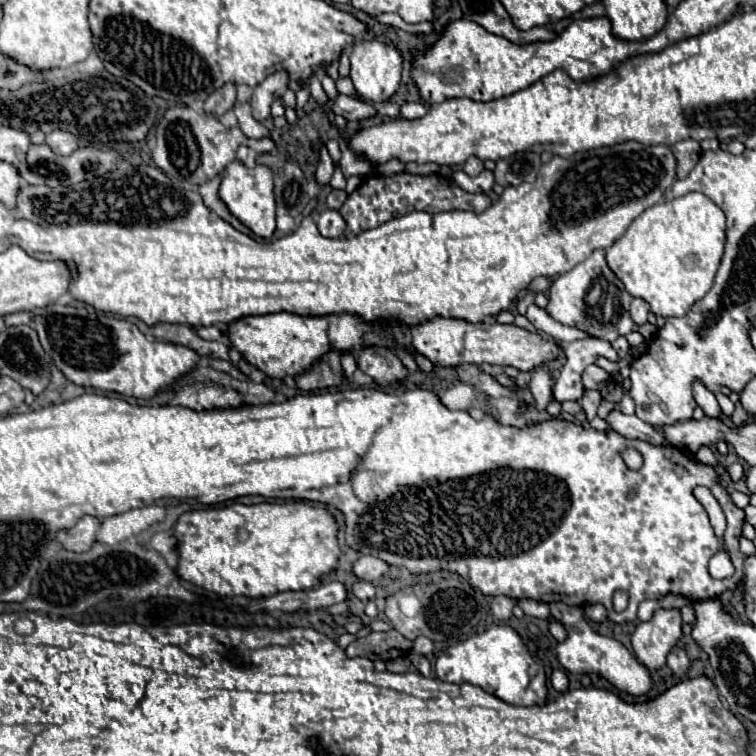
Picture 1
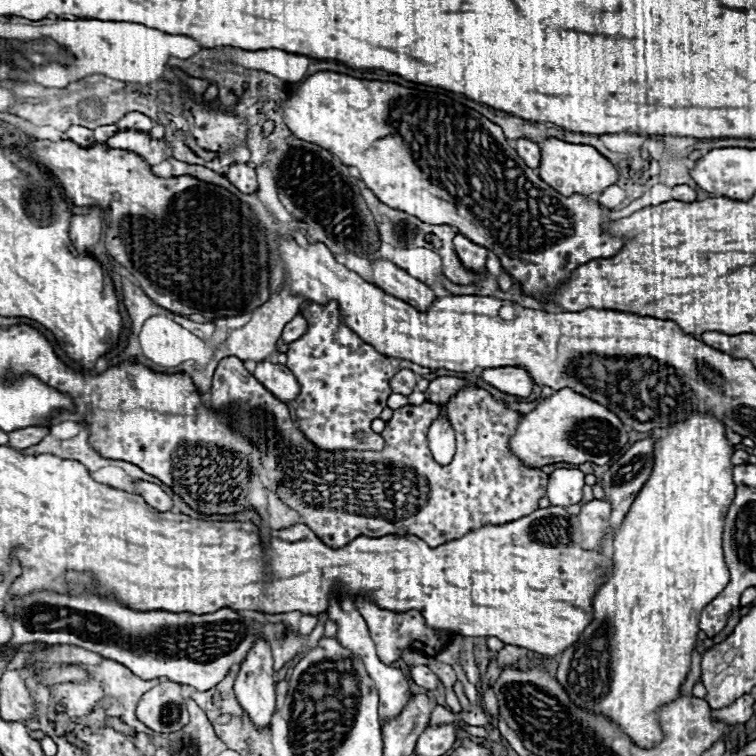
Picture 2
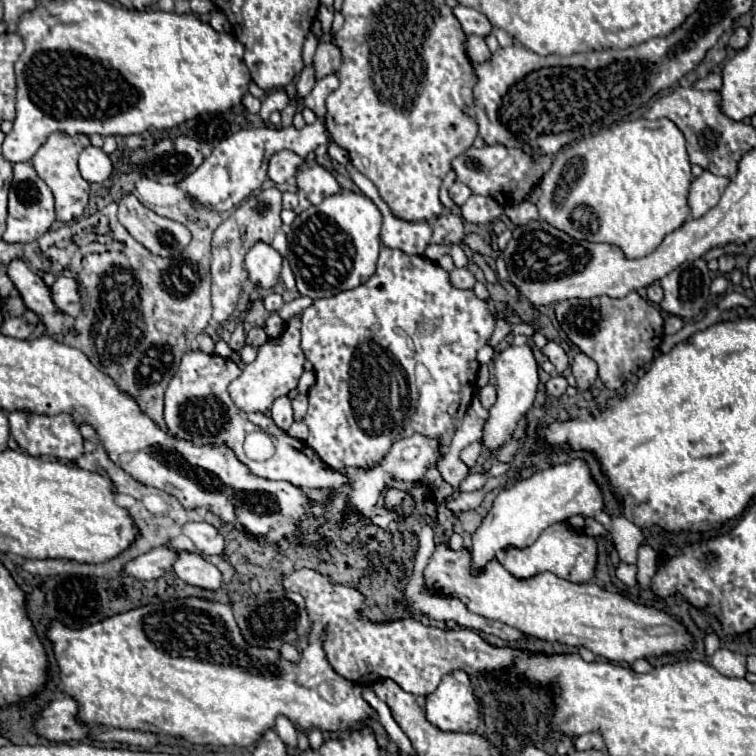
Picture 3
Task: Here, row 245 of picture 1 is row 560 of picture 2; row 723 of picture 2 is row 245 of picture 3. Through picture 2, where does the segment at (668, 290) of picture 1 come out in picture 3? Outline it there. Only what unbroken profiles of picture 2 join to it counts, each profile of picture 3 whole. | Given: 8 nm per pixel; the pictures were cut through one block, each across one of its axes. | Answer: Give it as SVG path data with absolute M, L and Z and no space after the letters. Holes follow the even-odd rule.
M668 118L662 120L632 120L620 122L596 136L582 138L564 146L552 162L552 168L542 176L542 196L536 206L540 218L550 226L578 240L606 242L618 246L626 258L642 258L654 252L664 236L678 230L690 216L688 192L692 172L682 132Z

